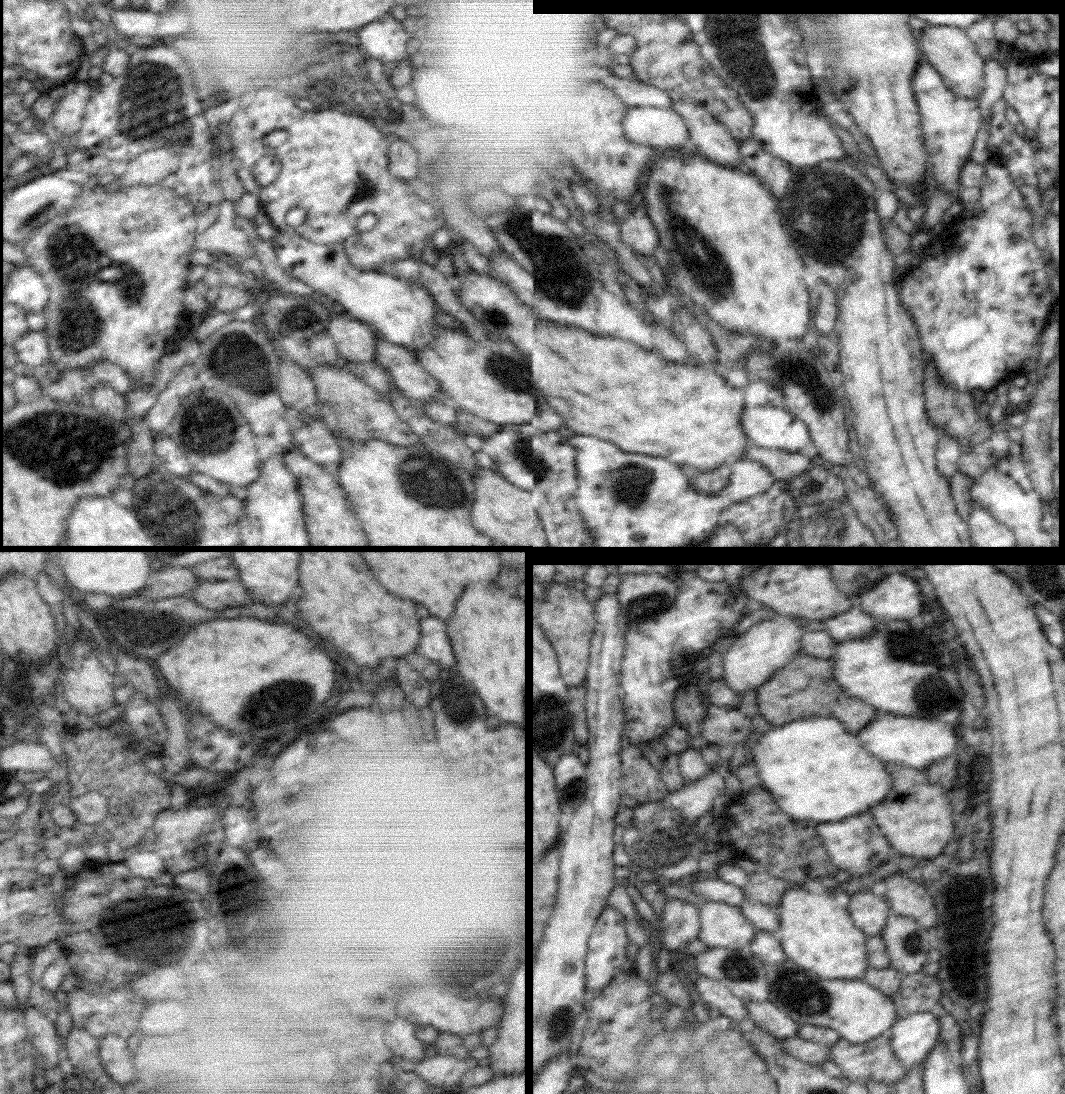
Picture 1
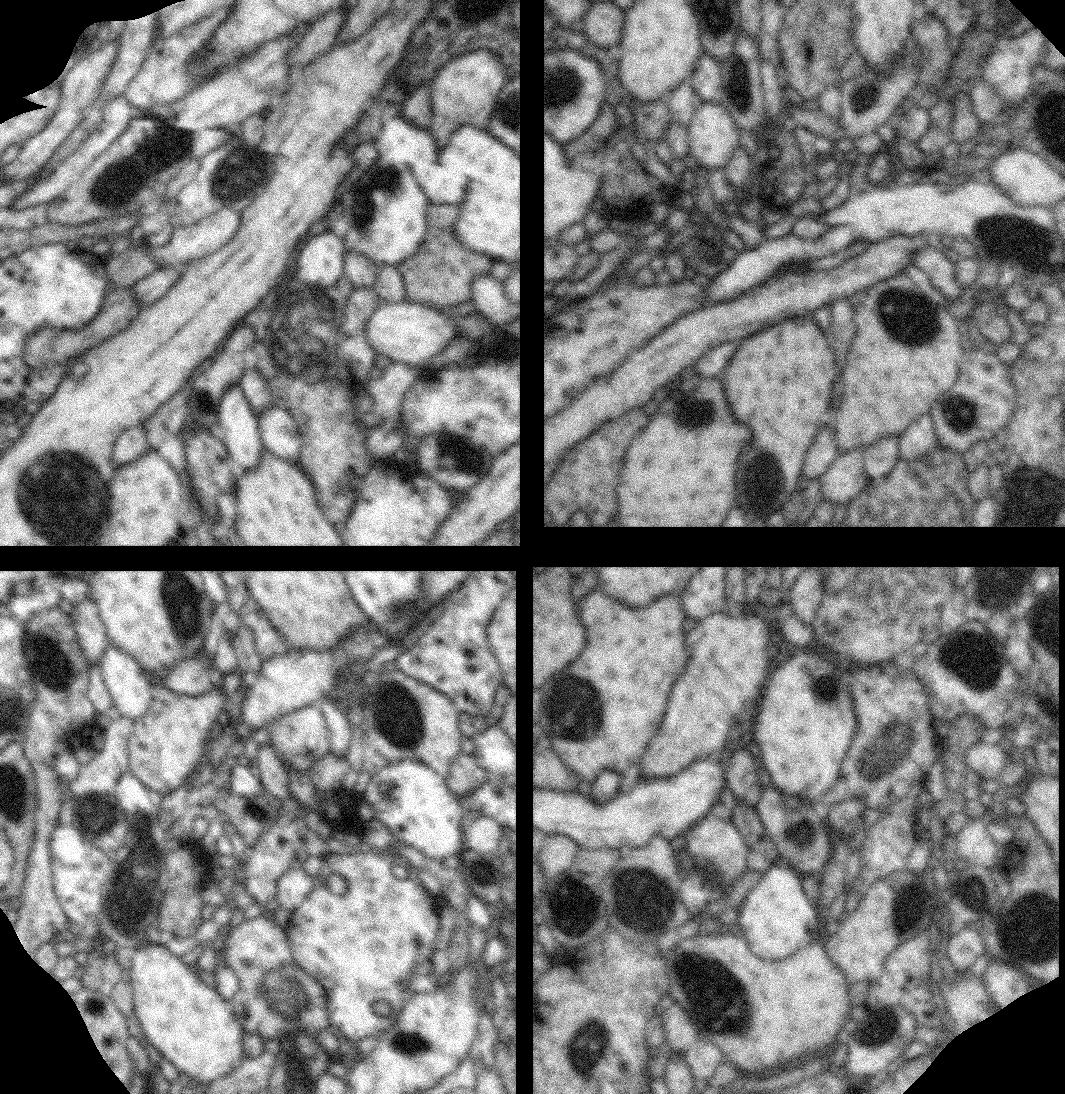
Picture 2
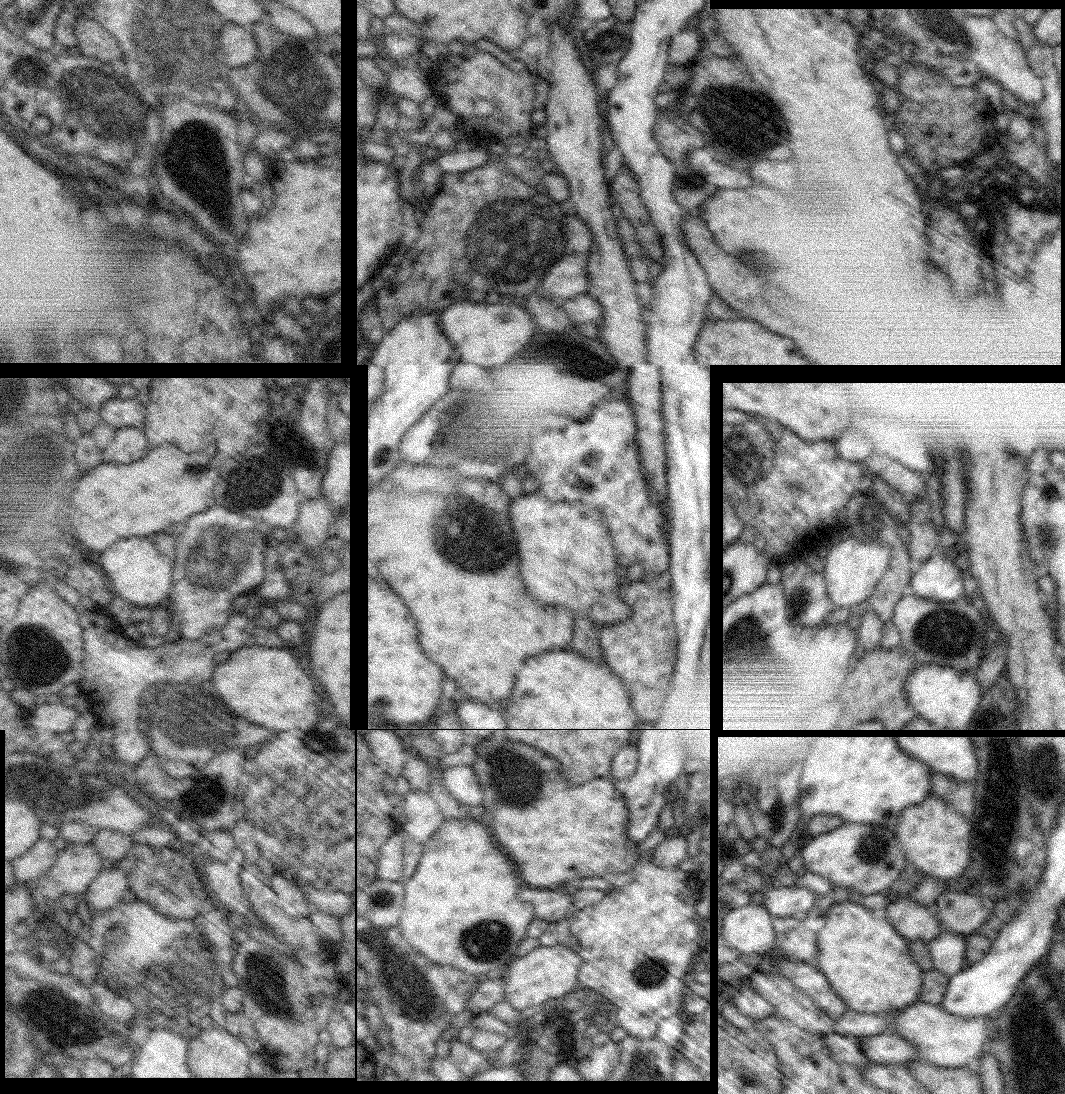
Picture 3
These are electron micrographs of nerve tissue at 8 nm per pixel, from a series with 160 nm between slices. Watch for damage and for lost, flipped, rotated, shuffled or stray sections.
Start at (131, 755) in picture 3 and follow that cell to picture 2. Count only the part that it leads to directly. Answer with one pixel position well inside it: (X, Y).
(988, 760)

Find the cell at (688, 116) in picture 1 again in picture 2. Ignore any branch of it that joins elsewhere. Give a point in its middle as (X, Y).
(92, 635)

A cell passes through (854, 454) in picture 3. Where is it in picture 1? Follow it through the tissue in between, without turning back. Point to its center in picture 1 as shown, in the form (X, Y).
(643, 518)

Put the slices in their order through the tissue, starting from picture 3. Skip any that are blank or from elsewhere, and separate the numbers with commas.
3, 2, 1

